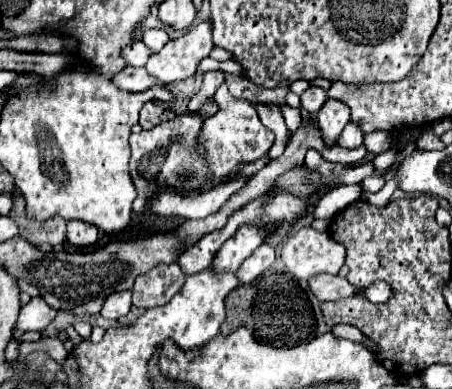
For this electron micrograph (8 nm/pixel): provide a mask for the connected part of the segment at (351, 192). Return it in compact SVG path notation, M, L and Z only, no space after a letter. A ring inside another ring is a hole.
M339 185L331 187L317 203L313 215L315 219L333 219L337 213L341 213L347 205L359 201L361 195L361 185Z

